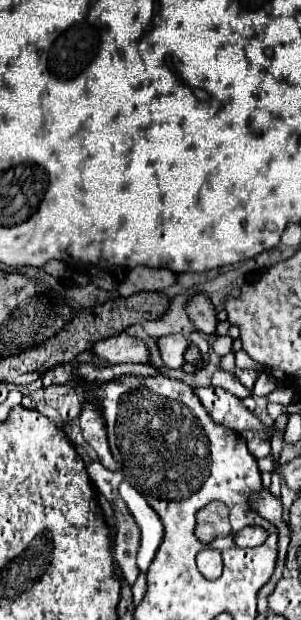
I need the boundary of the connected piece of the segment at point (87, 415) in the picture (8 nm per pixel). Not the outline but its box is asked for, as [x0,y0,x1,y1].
[79,403,119,471]

